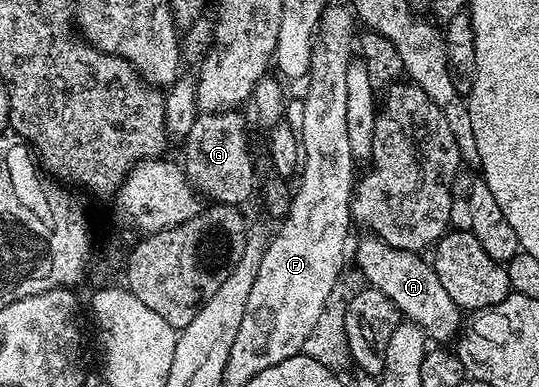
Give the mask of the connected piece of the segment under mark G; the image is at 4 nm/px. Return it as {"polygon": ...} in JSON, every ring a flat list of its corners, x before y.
{"polygon":[[234,109,196,114,193,129,189,129,182,144,183,155,187,158,187,178,194,183,196,191,206,198,208,195,211,198,208,200,215,203,243,205,243,202,257,191,256,156,251,155,251,143,247,140,247,123,239,113]]}

